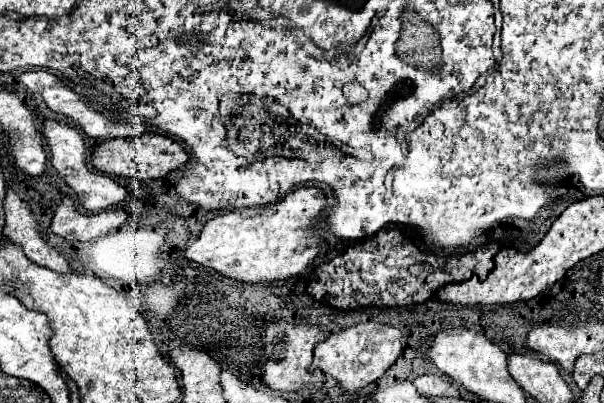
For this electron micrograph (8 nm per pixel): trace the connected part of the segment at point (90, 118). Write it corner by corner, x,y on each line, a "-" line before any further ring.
32,70
32,72
24,72
22,74
22,82
24,86
34,92
40,94
42,100
46,102
46,106
56,112
58,116
66,116
70,118
82,132
86,132
86,136
90,138
98,138
98,140
108,140
108,138
116,138
116,136
138,136
144,132
142,126
128,126
128,124
114,124
110,122
104,114
100,114
98,110
94,110
94,106
90,102
86,102
82,96
78,96
76,92
72,92
68,86
64,86
54,74
46,72
46,70

